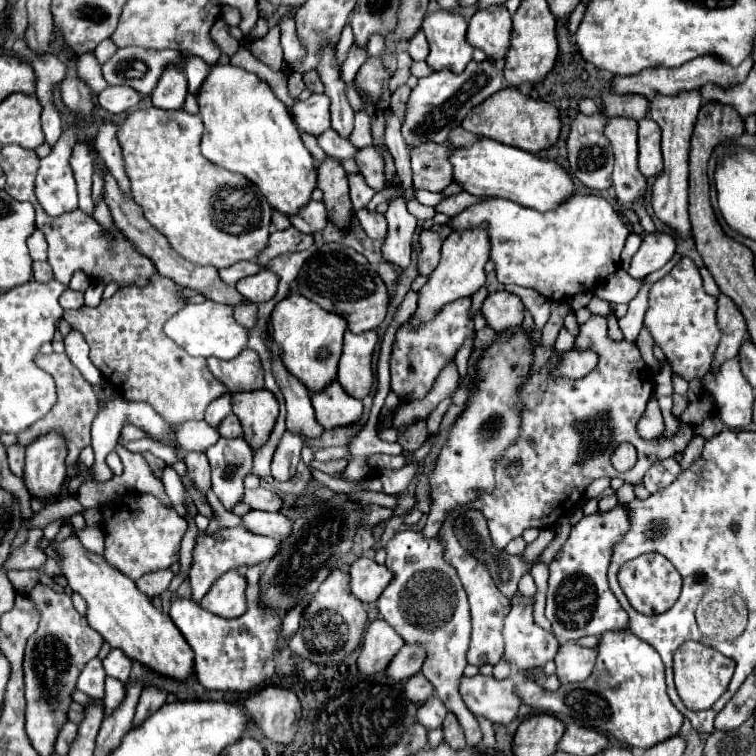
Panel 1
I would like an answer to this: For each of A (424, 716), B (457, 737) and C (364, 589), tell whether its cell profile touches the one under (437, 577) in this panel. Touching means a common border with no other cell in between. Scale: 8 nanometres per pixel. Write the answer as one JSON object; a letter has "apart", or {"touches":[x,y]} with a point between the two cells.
{"A":{"touches":[442,701]},"B":{"touches":[461,725]},"C":{"touches":[387,585]}}

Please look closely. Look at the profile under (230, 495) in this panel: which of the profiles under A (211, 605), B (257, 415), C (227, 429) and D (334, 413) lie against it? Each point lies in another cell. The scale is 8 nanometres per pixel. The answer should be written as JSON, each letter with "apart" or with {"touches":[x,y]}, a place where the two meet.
{"A":"apart","B":{"touches":[247,443]},"C":{"touches":[231,437]},"D":"apart"}

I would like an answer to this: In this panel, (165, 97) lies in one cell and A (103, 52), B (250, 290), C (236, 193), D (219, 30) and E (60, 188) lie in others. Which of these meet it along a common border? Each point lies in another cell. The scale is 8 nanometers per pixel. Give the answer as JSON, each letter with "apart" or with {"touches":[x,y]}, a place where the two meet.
{"A":"apart","B":"apart","C":{"touches":[164,108]},"D":"apart","E":"apart"}

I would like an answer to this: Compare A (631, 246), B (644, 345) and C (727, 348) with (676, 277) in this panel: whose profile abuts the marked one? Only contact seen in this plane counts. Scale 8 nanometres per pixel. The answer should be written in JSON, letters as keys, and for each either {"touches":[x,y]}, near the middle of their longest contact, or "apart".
{"A":"apart","B":{"touches":[650,334]},"C":{"touches":[721,334]}}

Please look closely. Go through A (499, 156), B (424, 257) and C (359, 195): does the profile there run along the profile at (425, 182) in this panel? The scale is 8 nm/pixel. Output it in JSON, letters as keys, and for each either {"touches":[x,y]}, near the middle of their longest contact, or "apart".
{"A":{"touches":[450,163]},"B":"apart","C":"apart"}

